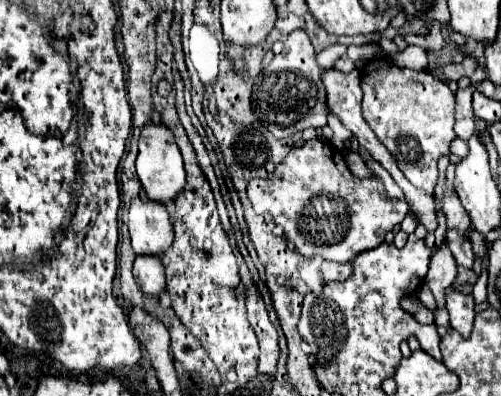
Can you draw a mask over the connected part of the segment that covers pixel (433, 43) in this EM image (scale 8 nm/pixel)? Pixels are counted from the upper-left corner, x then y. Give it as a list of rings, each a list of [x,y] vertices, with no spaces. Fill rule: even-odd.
[[[437,21],[432,23],[432,29],[426,37],[405,35],[404,38],[408,45],[420,46],[425,50],[440,50],[443,47],[448,46],[441,35],[440,24]]]

